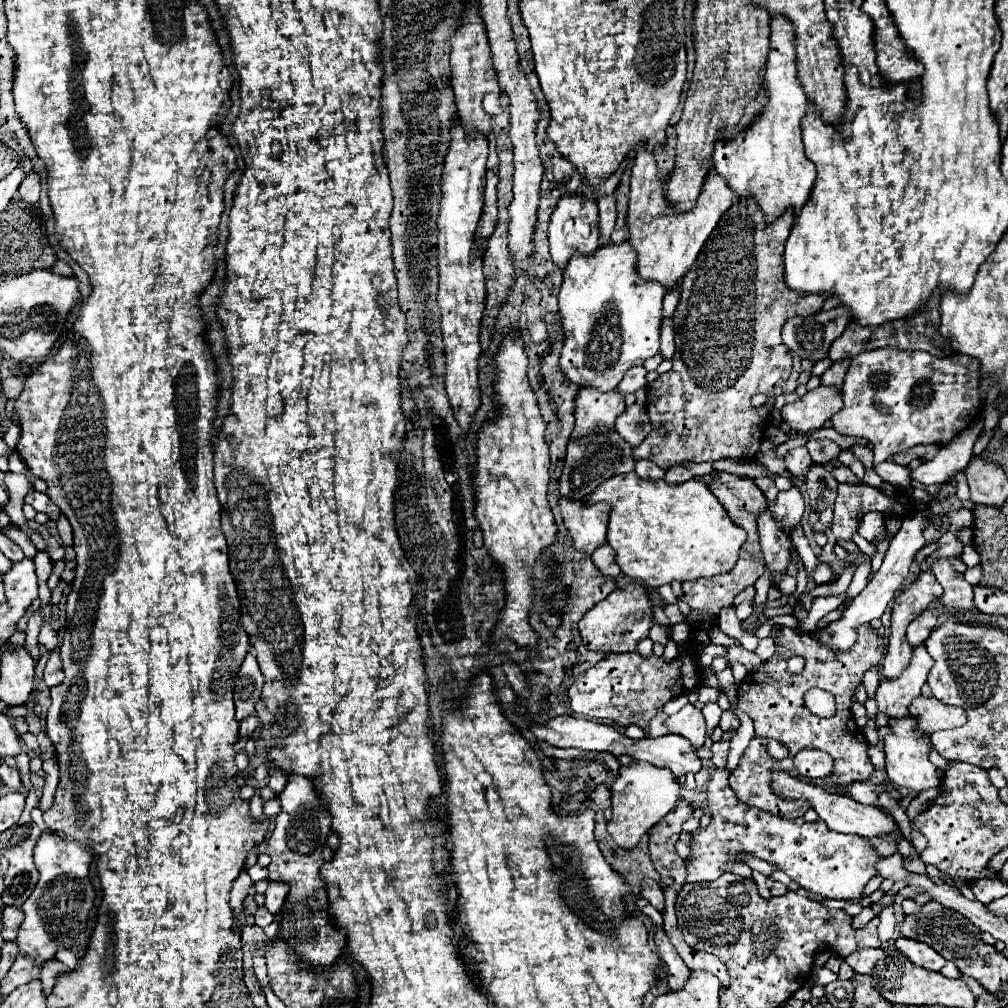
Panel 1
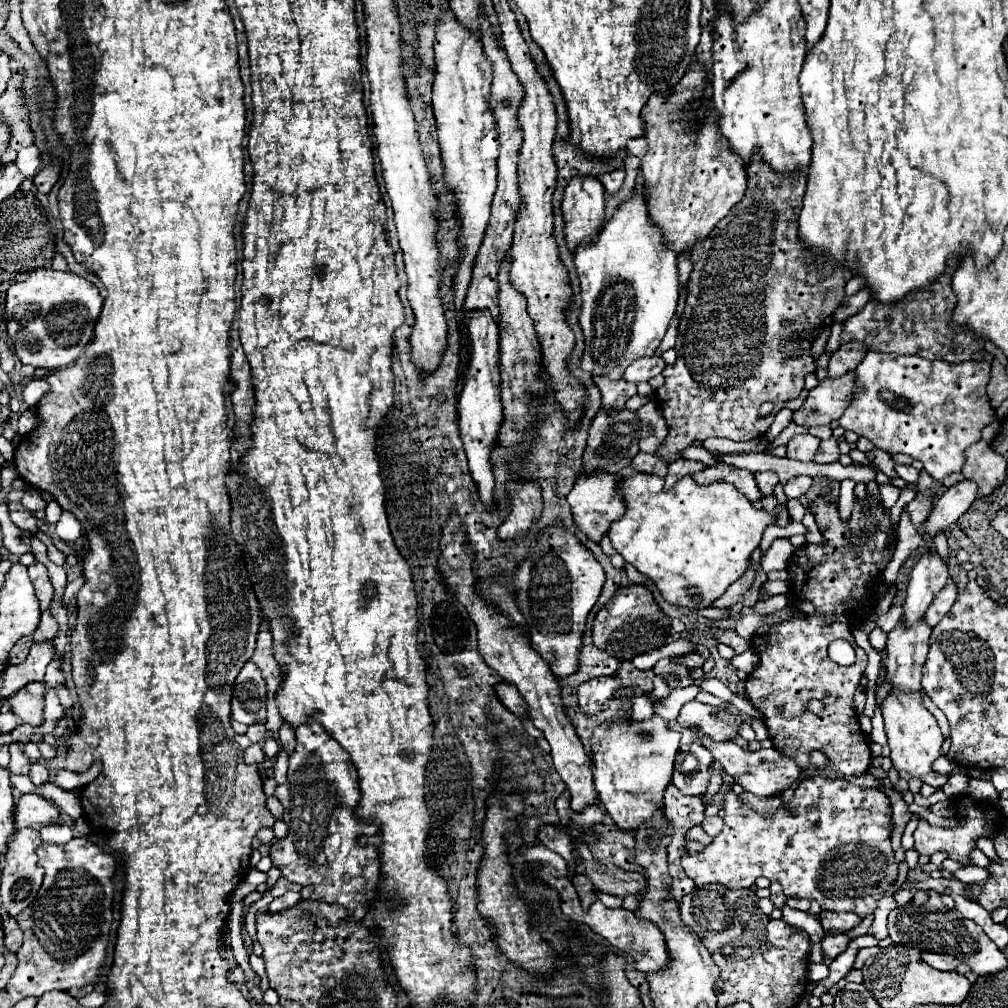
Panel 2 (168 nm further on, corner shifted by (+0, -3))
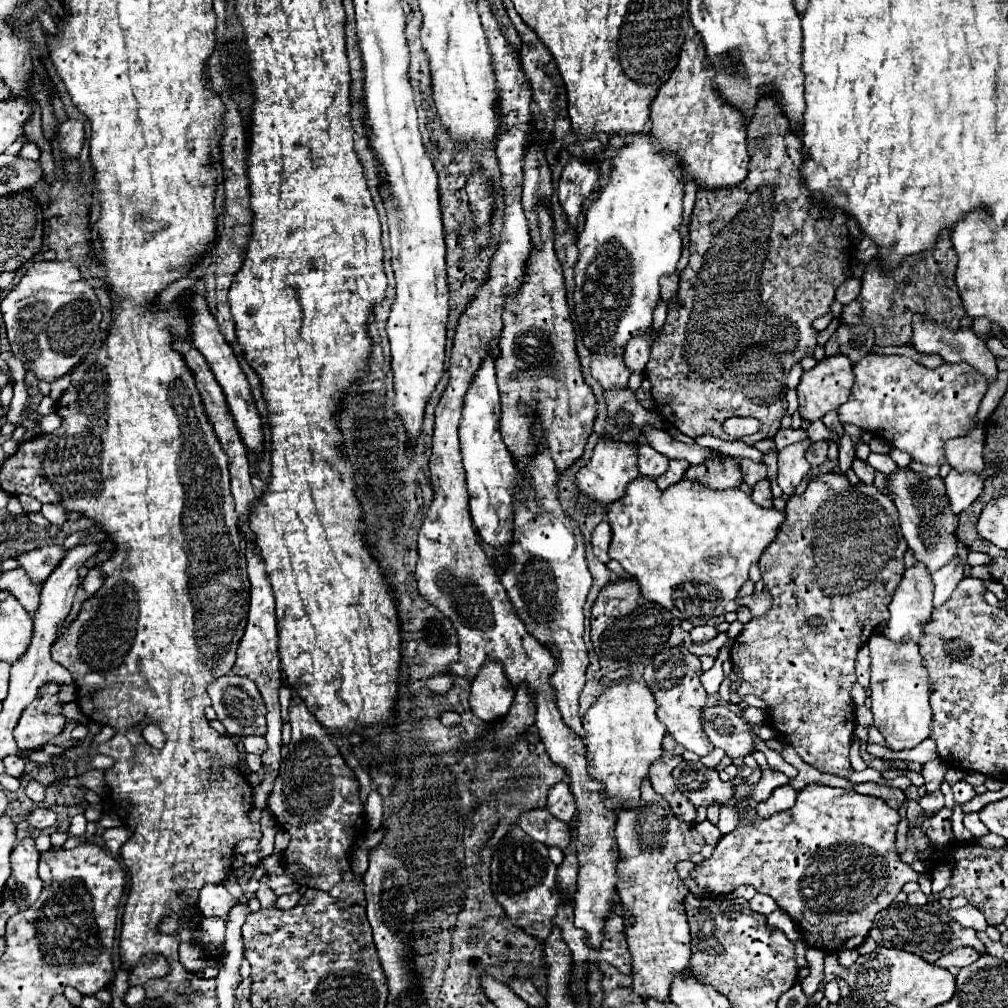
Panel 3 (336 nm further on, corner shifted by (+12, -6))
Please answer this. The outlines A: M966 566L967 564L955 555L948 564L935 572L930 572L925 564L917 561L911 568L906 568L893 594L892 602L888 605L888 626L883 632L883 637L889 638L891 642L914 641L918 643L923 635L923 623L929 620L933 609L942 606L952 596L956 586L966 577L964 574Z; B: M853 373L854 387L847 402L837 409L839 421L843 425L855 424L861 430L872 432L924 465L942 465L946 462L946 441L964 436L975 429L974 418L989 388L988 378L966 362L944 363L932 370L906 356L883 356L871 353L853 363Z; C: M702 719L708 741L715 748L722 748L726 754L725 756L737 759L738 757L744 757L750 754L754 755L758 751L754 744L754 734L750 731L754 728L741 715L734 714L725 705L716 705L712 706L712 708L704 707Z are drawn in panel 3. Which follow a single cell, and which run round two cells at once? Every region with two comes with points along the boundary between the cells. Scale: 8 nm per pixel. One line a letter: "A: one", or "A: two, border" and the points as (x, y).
A: two, border (931, 572), (932, 590), (933, 608)
B: one
C: one

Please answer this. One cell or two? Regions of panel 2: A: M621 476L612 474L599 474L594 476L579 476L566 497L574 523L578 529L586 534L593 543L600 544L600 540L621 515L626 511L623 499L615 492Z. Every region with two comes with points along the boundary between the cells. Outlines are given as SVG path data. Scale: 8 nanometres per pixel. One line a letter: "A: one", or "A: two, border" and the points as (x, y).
A: one

